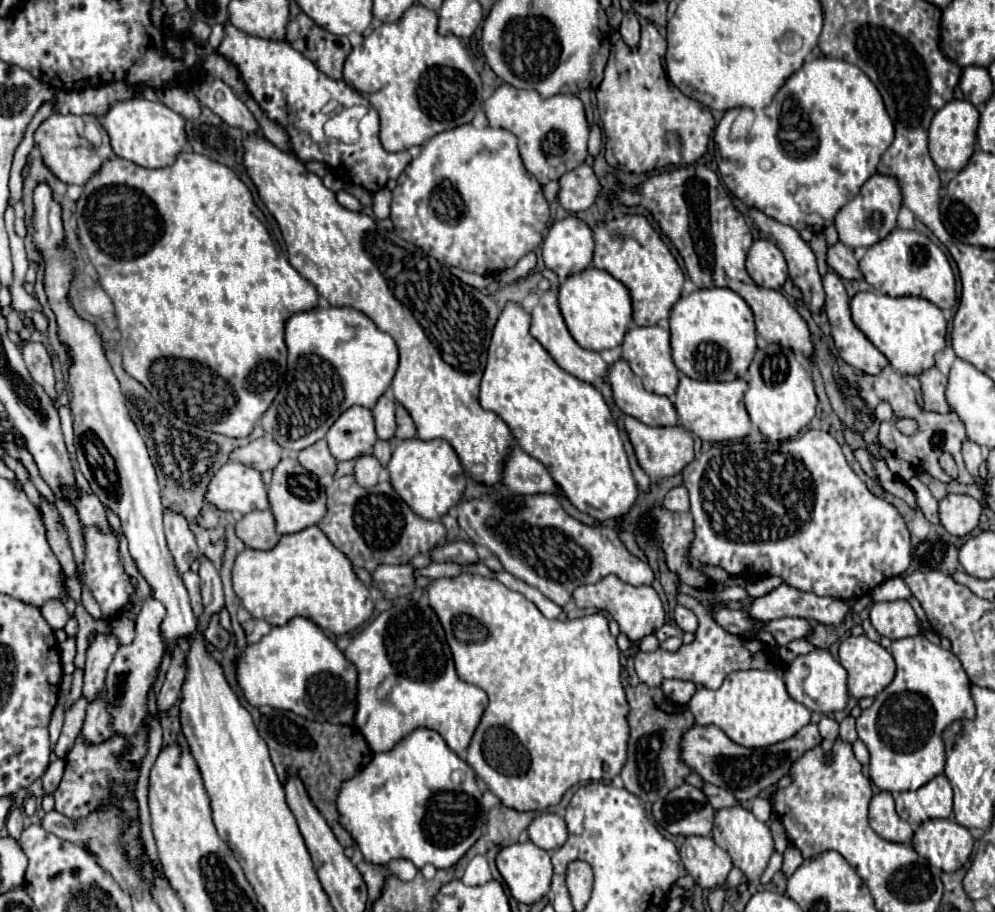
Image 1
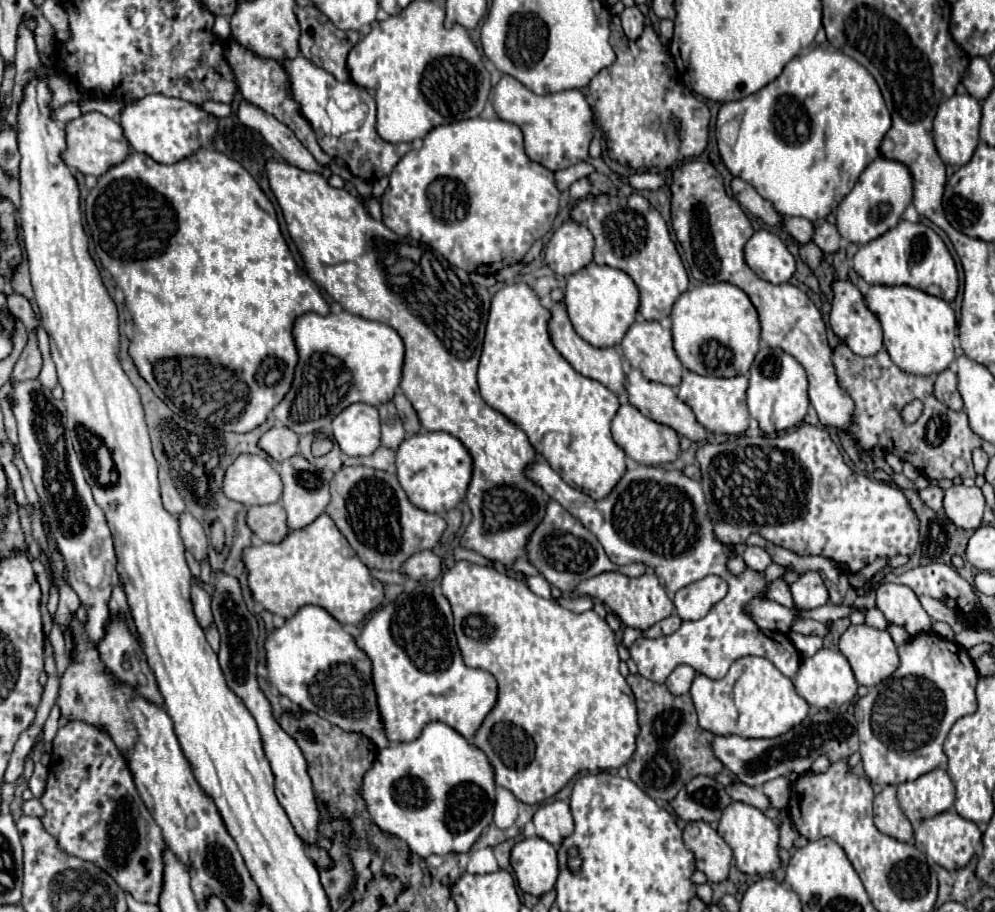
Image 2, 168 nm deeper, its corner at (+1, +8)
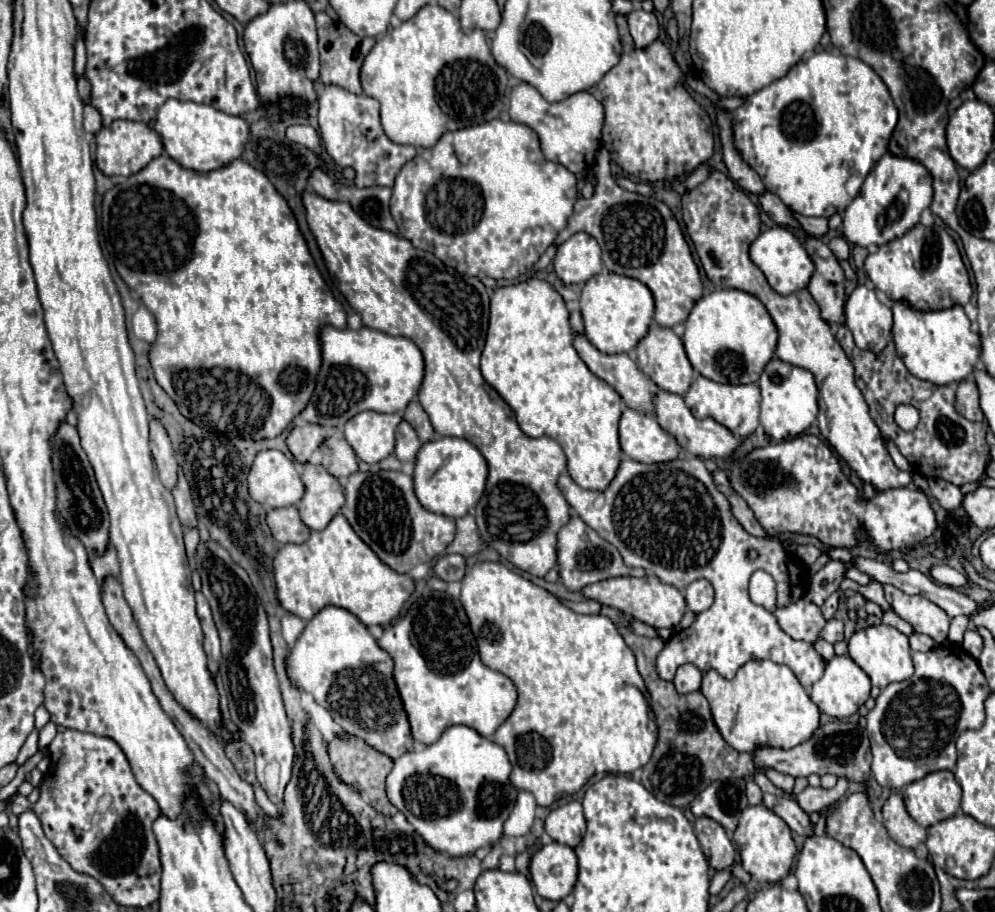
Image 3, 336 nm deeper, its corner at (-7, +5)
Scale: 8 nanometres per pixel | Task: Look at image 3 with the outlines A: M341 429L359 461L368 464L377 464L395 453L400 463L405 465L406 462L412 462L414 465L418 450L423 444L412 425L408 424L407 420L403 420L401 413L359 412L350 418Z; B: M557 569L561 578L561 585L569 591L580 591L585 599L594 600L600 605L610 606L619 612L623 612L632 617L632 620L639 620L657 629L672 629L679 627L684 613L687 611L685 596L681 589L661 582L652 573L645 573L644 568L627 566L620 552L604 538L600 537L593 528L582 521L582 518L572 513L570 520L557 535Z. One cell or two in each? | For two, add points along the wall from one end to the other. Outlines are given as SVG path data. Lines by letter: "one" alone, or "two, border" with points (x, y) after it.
A: two, border (403, 420), (397, 426), (394, 434), (395, 452)
B: two, border (645, 575), (641, 577), (629, 575), (608, 577), (600, 581), (588, 583), (581, 591)

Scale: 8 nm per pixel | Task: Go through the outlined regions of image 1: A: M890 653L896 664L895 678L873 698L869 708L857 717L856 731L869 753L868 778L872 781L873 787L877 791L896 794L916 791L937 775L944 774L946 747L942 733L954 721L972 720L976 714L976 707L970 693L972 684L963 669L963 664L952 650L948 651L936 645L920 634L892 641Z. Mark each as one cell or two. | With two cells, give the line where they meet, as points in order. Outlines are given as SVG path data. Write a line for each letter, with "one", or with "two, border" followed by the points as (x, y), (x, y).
A: one

